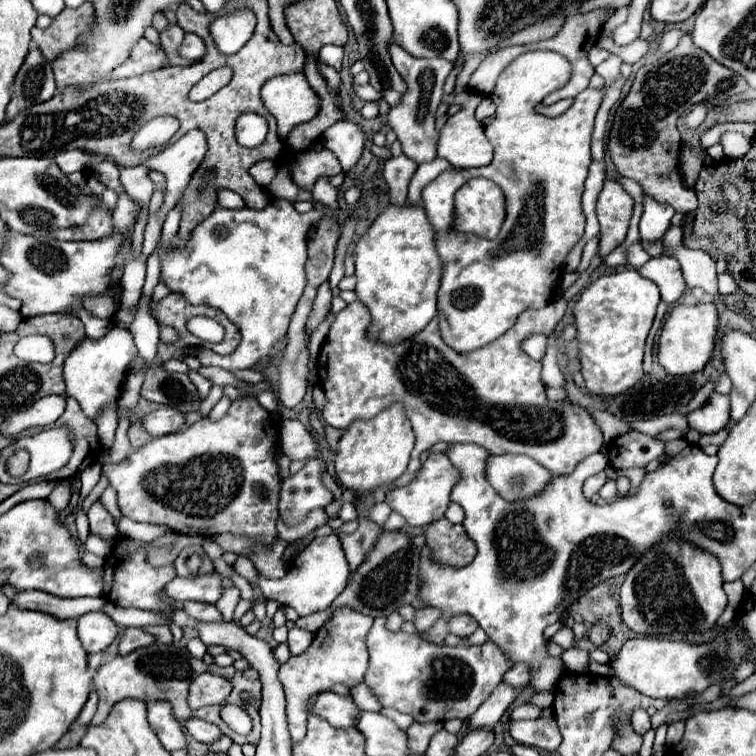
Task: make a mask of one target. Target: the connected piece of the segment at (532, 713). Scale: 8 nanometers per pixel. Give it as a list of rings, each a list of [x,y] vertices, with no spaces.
[[[526,703],[526,705],[522,705],[522,707],[516,707],[516,709],[510,713],[510,719],[512,719],[512,721],[518,721],[518,719],[538,719],[538,717],[540,717],[540,711],[542,711],[542,709]]]

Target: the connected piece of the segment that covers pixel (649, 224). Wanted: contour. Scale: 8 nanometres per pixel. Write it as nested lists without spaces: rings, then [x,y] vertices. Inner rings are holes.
[[[642,197],[642,219],[640,219],[640,233],[642,241],[656,241],[662,239],[666,229],[670,227],[670,219],[674,209],[670,205],[662,205],[652,197]]]

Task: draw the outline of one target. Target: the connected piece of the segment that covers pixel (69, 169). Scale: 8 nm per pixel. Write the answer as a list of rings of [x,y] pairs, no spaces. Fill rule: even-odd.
[[[72,149],[72,151],[64,151],[60,155],[56,155],[54,159],[58,163],[58,167],[64,171],[64,173],[76,173],[76,171],[84,171],[92,157],[88,155],[88,151],[82,151],[82,149]]]

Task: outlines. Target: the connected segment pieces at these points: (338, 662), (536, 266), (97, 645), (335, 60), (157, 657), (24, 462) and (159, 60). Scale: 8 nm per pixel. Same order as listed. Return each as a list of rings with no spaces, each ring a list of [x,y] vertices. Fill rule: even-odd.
[[[340,607],[332,613],[328,623],[316,631],[312,645],[298,657],[290,657],[284,665],[280,665],[278,679],[286,693],[286,719],[292,741],[302,741],[306,735],[306,715],[310,697],[330,691],[332,685],[342,683],[346,687],[354,687],[362,683],[364,673],[368,669],[368,649],[366,635],[372,627],[372,617],[352,611],[350,607]]]
[[[572,5],[562,11],[566,23],[554,39],[498,49],[480,63],[468,83],[472,91],[490,95],[500,71],[520,53],[532,49],[554,49],[566,59],[572,59],[574,85],[566,85],[560,91],[550,93],[542,103],[552,105],[560,99],[576,97],[572,107],[558,117],[544,117],[536,111],[504,111],[504,115],[494,115],[484,127],[486,137],[494,145],[494,161],[482,169],[444,171],[422,191],[422,205],[430,223],[438,231],[436,241],[446,263],[438,291],[440,335],[444,343],[458,353],[474,351],[496,341],[516,323],[522,311],[546,307],[558,295],[558,281],[566,255],[584,235],[586,221],[580,199],[588,165],[592,161],[590,141],[594,117],[604,99],[604,89],[586,89],[594,75],[588,51],[596,45],[602,23],[610,13],[614,13],[614,9],[596,9],[586,15],[578,15],[576,9],[578,5]],[[474,177],[488,177],[504,191],[506,219],[496,239],[464,235],[452,225],[454,193]]]
[[[86,613],[78,619],[78,637],[88,653],[104,651],[118,635],[118,625],[106,613]]]
[[[324,45],[320,49],[320,59],[326,61],[328,65],[332,65],[334,69],[340,69],[344,58],[344,48],[336,45]]]
[[[152,643],[152,645],[148,645],[148,647],[142,647],[142,649],[132,651],[132,653],[126,655],[126,657],[116,655],[112,661],[104,663],[104,665],[96,671],[94,687],[96,687],[96,693],[98,693],[98,697],[100,697],[100,703],[98,703],[98,711],[96,711],[94,719],[92,719],[92,725],[100,725],[100,723],[106,719],[106,715],[110,713],[112,705],[118,703],[120,699],[126,699],[126,697],[136,697],[136,699],[142,699],[142,701],[168,699],[168,701],[172,703],[172,709],[174,709],[174,715],[176,715],[178,721],[184,721],[184,719],[188,719],[188,717],[204,719],[204,721],[208,721],[208,723],[218,725],[220,731],[222,731],[224,735],[228,735],[228,737],[230,737],[234,743],[238,743],[238,745],[244,745],[244,743],[256,745],[256,743],[260,741],[260,715],[258,715],[258,709],[260,709],[260,677],[256,675],[256,669],[254,669],[254,667],[246,667],[244,671],[236,671],[234,667],[224,667],[224,669],[222,669],[222,667],[216,667],[216,665],[206,665],[202,659],[192,657],[192,655],[188,653],[188,649],[184,649],[184,647]],[[206,671],[218,673],[218,675],[222,675],[222,677],[226,677],[226,679],[232,681],[234,689],[232,689],[232,693],[228,695],[226,705],[232,703],[232,705],[244,707],[244,701],[240,699],[240,691],[250,691],[250,693],[254,695],[256,703],[252,703],[252,707],[250,707],[250,705],[244,707],[244,709],[248,711],[248,715],[252,717],[252,723],[254,723],[252,731],[250,731],[246,737],[234,733],[232,729],[226,729],[228,725],[226,725],[226,723],[222,721],[222,717],[220,717],[220,709],[222,709],[224,705],[202,707],[202,709],[198,709],[198,711],[192,711],[192,709],[188,707],[188,701],[186,701],[186,697],[188,697],[188,687],[190,687],[192,679],[196,679],[198,675],[202,675],[202,673],[206,673]]]
[[[16,451],[10,461],[8,461],[8,471],[12,475],[22,475],[28,467],[28,453],[26,451]]]
[[[140,39],[138,45],[132,49],[132,55],[128,59],[128,63],[120,65],[118,69],[112,71],[112,79],[122,79],[122,77],[134,77],[134,75],[142,75],[154,69],[160,69],[168,63],[168,57],[164,53],[162,47],[152,45],[146,39]]]

